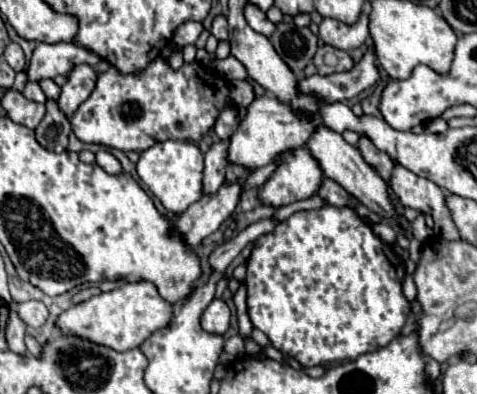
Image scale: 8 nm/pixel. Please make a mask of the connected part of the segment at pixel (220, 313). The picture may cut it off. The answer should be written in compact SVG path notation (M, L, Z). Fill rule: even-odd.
M212 299L212 303L204 309L200 321L204 331L224 335L230 325L230 309L222 299Z

